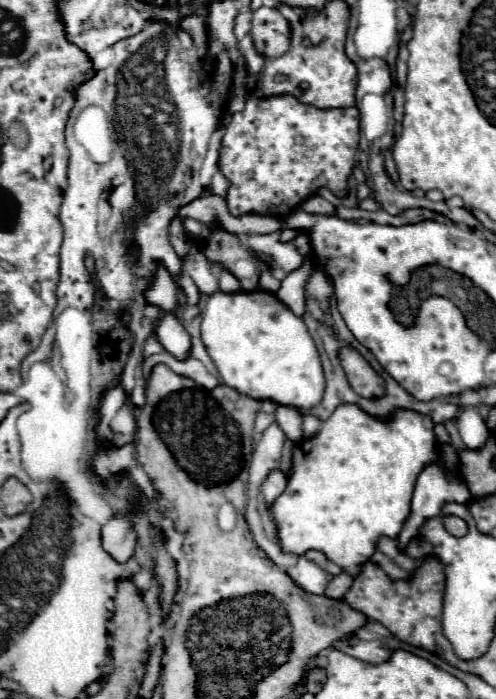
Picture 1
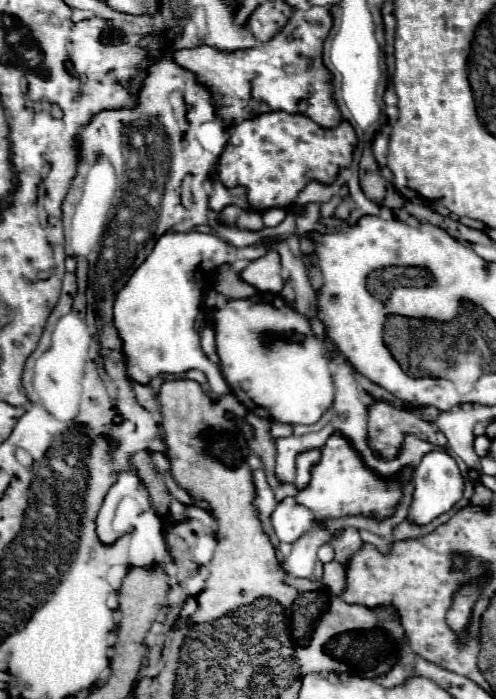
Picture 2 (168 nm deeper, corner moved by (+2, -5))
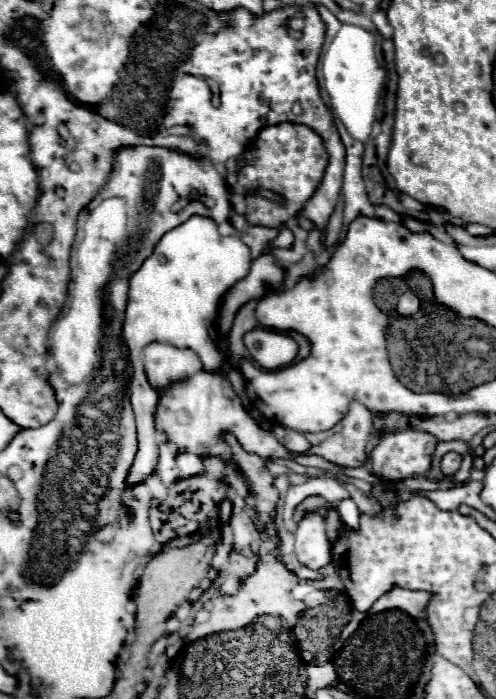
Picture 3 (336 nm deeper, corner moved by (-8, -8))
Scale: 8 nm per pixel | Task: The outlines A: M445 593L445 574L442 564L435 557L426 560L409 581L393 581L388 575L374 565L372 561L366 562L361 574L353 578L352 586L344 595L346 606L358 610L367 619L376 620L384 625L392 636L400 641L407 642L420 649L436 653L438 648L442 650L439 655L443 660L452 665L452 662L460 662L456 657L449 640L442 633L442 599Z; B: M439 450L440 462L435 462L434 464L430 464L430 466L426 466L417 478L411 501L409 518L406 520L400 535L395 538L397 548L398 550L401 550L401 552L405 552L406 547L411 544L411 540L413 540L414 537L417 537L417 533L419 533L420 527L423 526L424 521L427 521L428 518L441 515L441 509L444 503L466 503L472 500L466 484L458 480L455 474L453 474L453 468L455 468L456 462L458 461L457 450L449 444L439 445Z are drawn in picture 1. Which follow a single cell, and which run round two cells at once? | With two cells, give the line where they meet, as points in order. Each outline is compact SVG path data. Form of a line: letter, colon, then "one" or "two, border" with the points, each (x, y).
A: one
B: one

